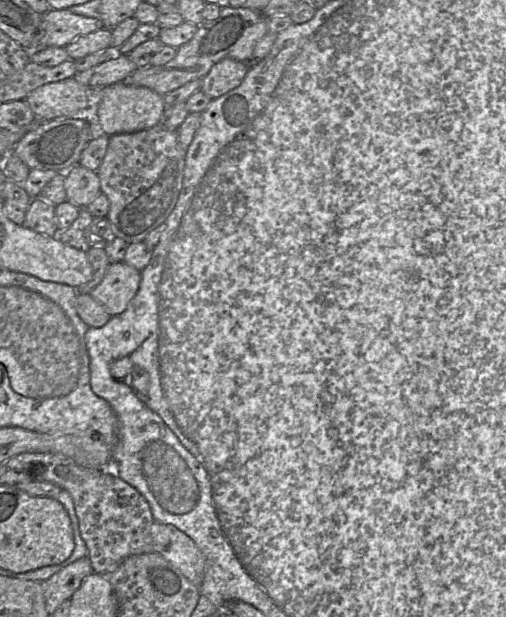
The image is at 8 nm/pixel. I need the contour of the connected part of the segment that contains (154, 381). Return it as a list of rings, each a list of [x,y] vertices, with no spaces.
[[[151,334],[142,345],[129,356],[116,360],[111,365],[111,374],[119,382],[130,387],[136,396],[153,412],[158,414],[166,425],[174,432],[181,432],[170,406],[167,401],[163,377],[161,374],[161,365],[159,357],[159,335]]]

